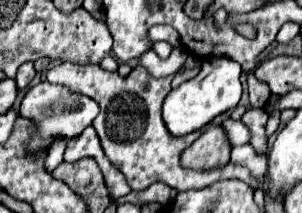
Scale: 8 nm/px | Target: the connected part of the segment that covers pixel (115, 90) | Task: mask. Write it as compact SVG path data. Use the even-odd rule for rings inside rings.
M64 61L56 67L52 67L46 75L50 83L66 85L74 93L84 93L92 97L100 105L100 115L94 119L92 127L96 129L102 149L110 163L118 167L128 185L134 191L142 191L148 185L162 181L168 187L176 191L188 191L188 189L204 189L206 185L212 185L220 179L240 179L248 183L252 189L258 189L258 179L252 177L252 173L236 163L226 163L216 169L198 171L198 169L186 169L180 165L180 155L185 148L190 146L201 134L201 130L184 135L184 137L172 137L162 121L162 103L164 97L170 93L170 81L172 77L152 77L142 65L136 65L128 77L120 77L118 73L104 71L100 65L80 65L72 61Z

